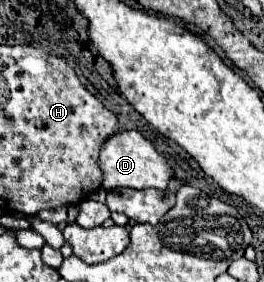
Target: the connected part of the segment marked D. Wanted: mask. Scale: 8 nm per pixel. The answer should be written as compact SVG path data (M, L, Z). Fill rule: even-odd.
M124 131L112 135L100 153L100 169L104 171L102 187L106 191L116 187L132 187L132 189L160 189L164 191L168 187L168 181L174 177L174 171L170 169L166 157L154 149L154 145L144 139L138 131Z

